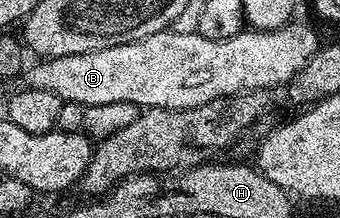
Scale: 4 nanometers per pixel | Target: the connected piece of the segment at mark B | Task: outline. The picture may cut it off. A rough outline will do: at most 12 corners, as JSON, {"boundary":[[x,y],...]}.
{"boundary":[[309,27],[166,29],[37,61],[24,89],[182,111],[281,89]]}

